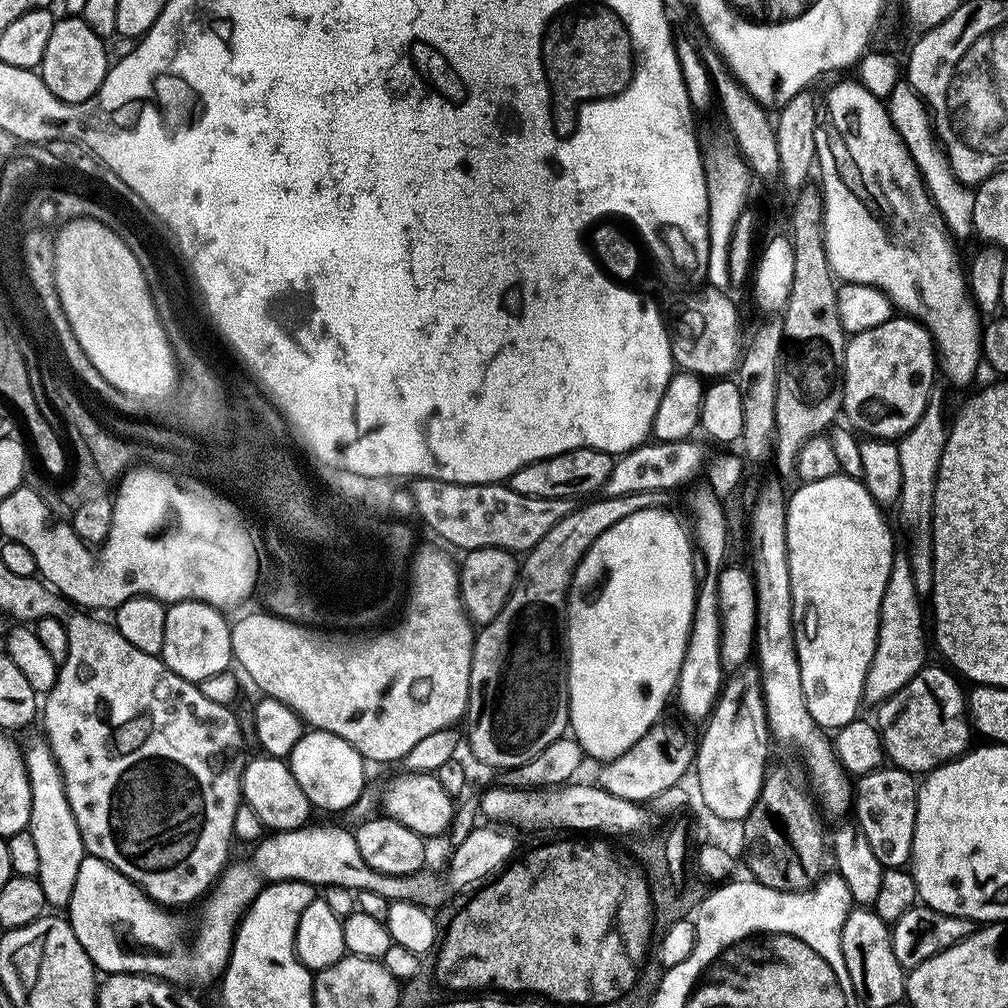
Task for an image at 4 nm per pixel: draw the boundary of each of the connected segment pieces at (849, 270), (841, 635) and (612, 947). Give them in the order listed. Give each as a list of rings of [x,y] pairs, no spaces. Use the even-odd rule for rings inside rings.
[[[853,82],[853,84],[838,85],[828,96],[828,116],[832,119],[833,128],[833,132],[829,134],[828,140],[833,145],[828,144],[825,148],[823,145],[818,152],[819,167],[824,167],[824,184],[822,183],[824,217],[822,219],[822,229],[824,231],[824,248],[828,252],[828,265],[831,266],[833,273],[841,281],[850,284],[873,284],[877,288],[883,289],[892,298],[893,305],[901,313],[919,320],[928,329],[928,333],[931,334],[935,347],[938,349],[939,357],[942,359],[943,375],[944,372],[948,375],[950,383],[957,384],[960,388],[966,387],[975,378],[976,367],[981,367],[982,364],[982,353],[980,350],[982,316],[970,295],[965,269],[963,267],[958,268],[954,264],[954,252],[948,242],[949,237],[947,236],[945,225],[938,217],[937,210],[925,188],[921,177],[921,169],[918,167],[917,161],[909,155],[903,142],[900,140],[899,134],[893,127],[885,101],[874,93],[867,92],[863,84]]]
[[[837,474],[830,478],[822,478],[818,482],[809,484],[801,483],[800,489],[786,500],[787,524],[788,524],[788,562],[789,562],[789,582],[792,584],[792,623],[796,634],[796,651],[794,653],[795,663],[802,674],[802,690],[806,698],[806,706],[814,718],[814,722],[819,724],[821,729],[835,730],[846,726],[851,720],[857,719],[859,708],[862,708],[864,699],[864,683],[866,674],[870,670],[870,662],[874,658],[876,649],[876,639],[880,629],[880,607],[882,606],[882,594],[886,590],[886,582],[890,578],[892,569],[892,558],[894,547],[892,548],[892,532],[888,529],[888,524],[884,521],[881,505],[873,500],[868,489],[864,487],[859,479],[852,476]]]
[[[556,840],[553,844],[544,844],[541,848],[526,853],[521,860],[518,859],[513,859],[499,875],[489,879],[483,886],[477,887],[476,897],[459,909],[448,931],[443,933],[438,951],[435,953],[435,956],[437,955],[435,983],[452,984],[452,988],[468,988],[468,984],[500,984],[500,988],[540,988],[540,992],[552,992],[552,996],[560,996],[560,1000],[588,1000],[588,996],[592,996],[592,1000],[597,1000],[600,1006],[607,1006],[612,1000],[619,999],[631,990],[645,963],[646,950],[650,942],[650,928],[654,922],[644,873],[640,870],[628,873],[627,866],[616,857],[615,850],[600,840],[592,840],[589,844],[584,840]],[[623,912],[629,912],[632,916],[622,919]]]

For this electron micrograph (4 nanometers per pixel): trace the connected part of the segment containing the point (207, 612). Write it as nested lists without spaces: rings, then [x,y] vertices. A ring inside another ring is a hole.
[[[180,600],[171,605],[166,611],[166,638],[162,653],[164,665],[174,670],[174,674],[193,682],[229,671],[234,660],[232,630],[229,621],[224,621],[224,615],[221,609],[202,600]]]

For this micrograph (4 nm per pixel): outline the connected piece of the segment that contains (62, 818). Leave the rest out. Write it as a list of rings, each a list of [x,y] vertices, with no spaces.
[[[47,739],[32,740],[23,745],[24,765],[28,771],[28,781],[32,791],[32,817],[27,831],[32,833],[38,850],[38,874],[36,879],[42,886],[42,894],[46,894],[48,904],[53,909],[67,909],[74,878],[78,878],[78,866],[82,866],[86,855],[82,834],[78,830],[78,822],[70,810],[68,791],[64,788],[64,775],[52,756],[52,747]]]

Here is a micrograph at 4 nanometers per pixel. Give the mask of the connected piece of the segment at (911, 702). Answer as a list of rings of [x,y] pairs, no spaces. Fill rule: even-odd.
[[[921,668],[907,686],[879,705],[880,713],[874,717],[877,729],[882,730],[885,757],[903,772],[927,774],[955,760],[969,747],[966,696],[962,688],[960,692],[961,681],[944,668]]]

